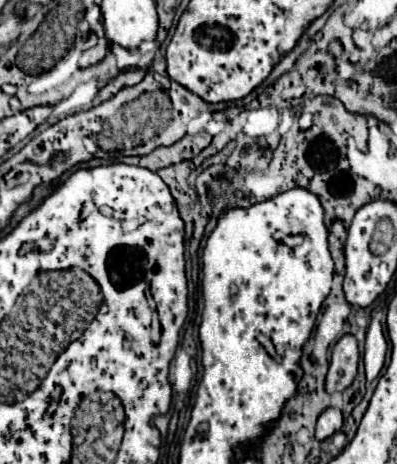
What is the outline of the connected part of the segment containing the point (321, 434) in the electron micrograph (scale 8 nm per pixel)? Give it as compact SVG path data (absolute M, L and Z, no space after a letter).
M329 406L327 410L321 412L319 420L317 420L317 428L315 428L315 436L317 440L325 440L329 438L333 432L337 432L343 424L343 414L339 408L333 408Z

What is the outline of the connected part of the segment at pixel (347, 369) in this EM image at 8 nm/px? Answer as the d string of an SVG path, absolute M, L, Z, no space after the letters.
M345 334L333 348L331 366L325 378L325 388L329 394L345 390L357 376L359 366L359 346L353 334Z

